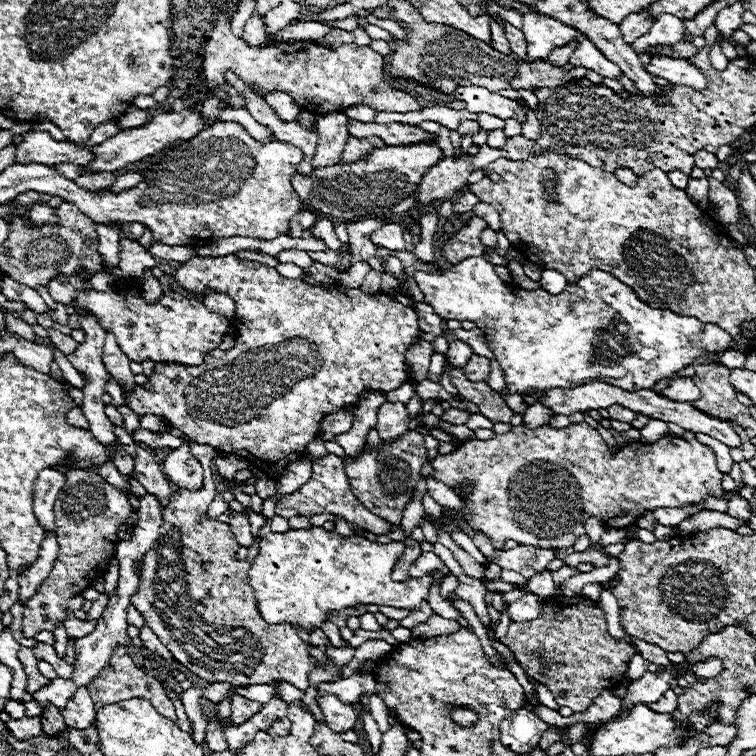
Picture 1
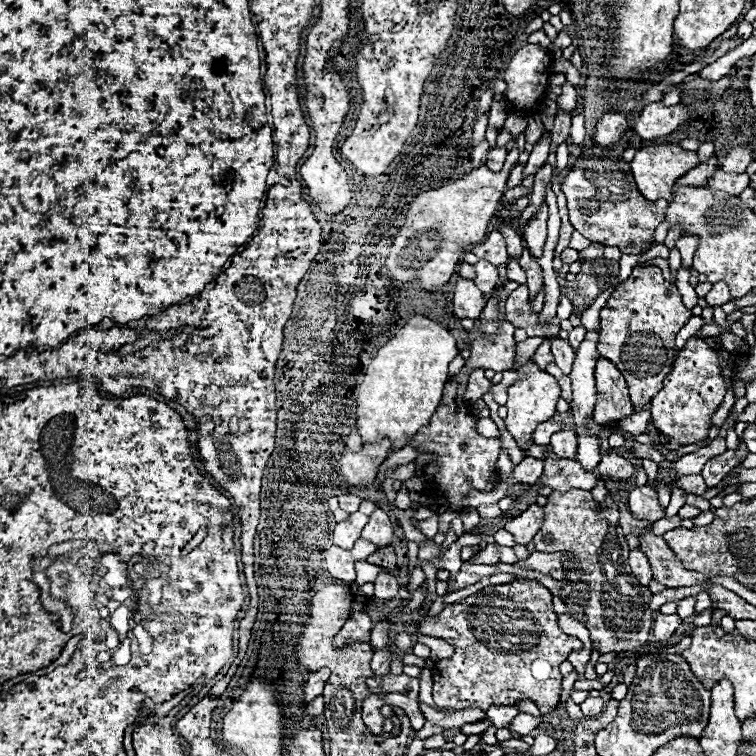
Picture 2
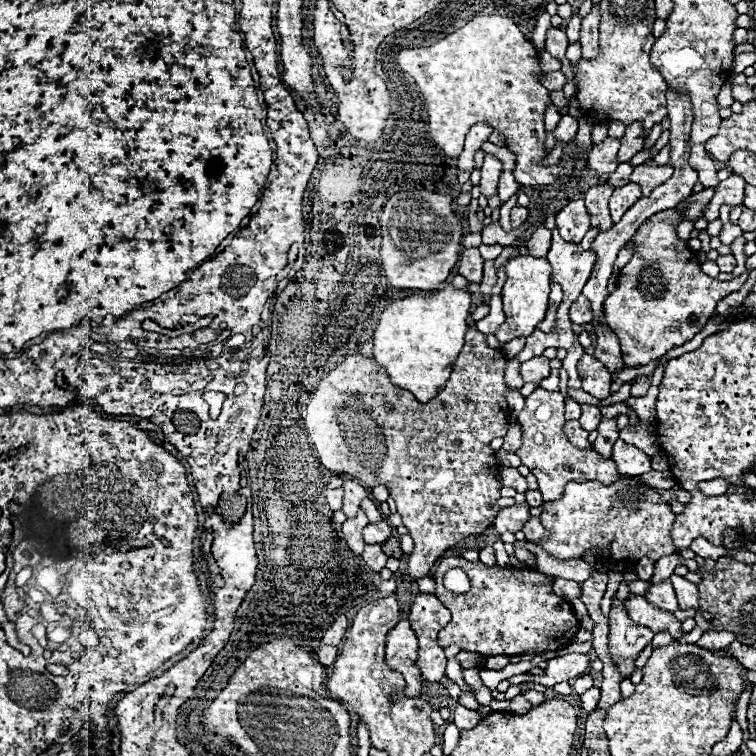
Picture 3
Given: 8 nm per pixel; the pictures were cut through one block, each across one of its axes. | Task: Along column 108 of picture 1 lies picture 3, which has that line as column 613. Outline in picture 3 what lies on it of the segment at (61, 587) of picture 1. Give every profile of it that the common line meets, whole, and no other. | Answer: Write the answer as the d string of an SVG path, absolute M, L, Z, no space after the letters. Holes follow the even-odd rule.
M622 476L618 482L614 482L614 484L610 484L610 486L602 486L600 482L584 482L584 484L568 482L566 488L564 488L564 496L562 496L560 500L556 500L556 502L544 502L542 508L544 508L544 512L542 512L540 520L542 520L542 524L552 532L552 534L542 542L542 548L544 548L548 554L552 554L552 556L556 556L556 558L560 558L560 560L582 558L588 550L598 548L598 556L600 556L600 560L602 560L604 564L612 564L612 562L620 562L620 560L622 560L622 564L624 564L624 568L626 568L628 562L638 562L642 556L648 556L650 560L658 560L658 558L664 558L664 556L670 556L670 554L676 552L676 550L674 550L674 542L672 542L672 538L670 538L670 526L674 526L674 514L670 512L670 506L662 502L662 498L660 498L660 494L658 494L656 490L648 488L646 484L642 484L642 482L638 482L638 480L626 478L626 476Z

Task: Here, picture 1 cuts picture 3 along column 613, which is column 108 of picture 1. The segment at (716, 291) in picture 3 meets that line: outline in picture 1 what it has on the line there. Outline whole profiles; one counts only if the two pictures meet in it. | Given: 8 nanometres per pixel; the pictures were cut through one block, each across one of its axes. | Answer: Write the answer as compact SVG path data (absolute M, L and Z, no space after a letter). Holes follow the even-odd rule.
M72 278L68 284L52 280L48 284L48 292L56 302L62 304L68 304L76 296L76 312L88 310L96 314L102 326L106 326L108 332L114 332L120 350L136 362L150 358L154 362L178 362L184 366L200 364L204 360L204 354L218 348L230 328L228 318L208 312L202 302L184 298L178 292L166 292L158 304L148 306L142 298L142 288L136 282L122 284L118 292L84 292L82 286L84 280L78 278Z

